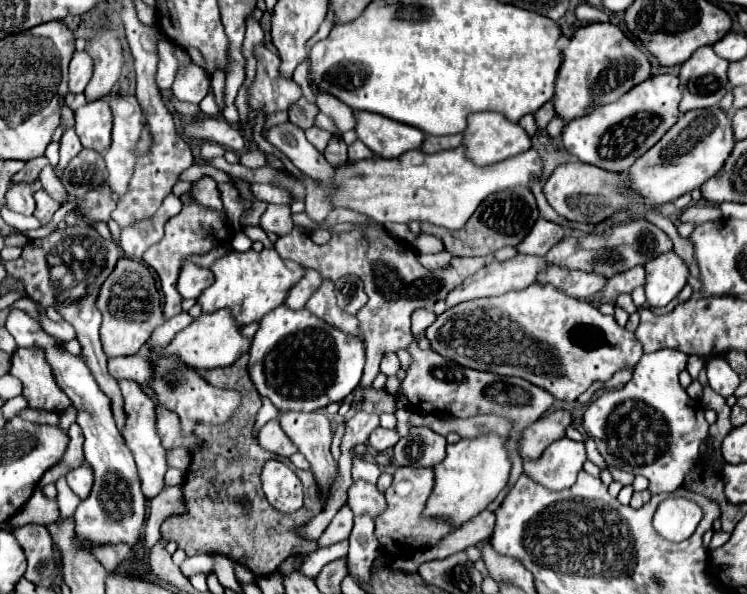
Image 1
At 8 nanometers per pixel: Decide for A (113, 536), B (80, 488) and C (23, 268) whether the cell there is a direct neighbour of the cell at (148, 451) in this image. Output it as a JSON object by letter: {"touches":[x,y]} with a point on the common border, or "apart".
{"A":{"touches":[135,464]},"B":"apart","C":{"touches":[123,403]}}

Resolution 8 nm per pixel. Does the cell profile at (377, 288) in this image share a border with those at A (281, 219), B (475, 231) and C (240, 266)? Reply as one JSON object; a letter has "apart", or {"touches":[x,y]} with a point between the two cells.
{"A":{"touches":[286,233]},"B":{"touches":[471,256]},"C":{"touches":[288,260]}}

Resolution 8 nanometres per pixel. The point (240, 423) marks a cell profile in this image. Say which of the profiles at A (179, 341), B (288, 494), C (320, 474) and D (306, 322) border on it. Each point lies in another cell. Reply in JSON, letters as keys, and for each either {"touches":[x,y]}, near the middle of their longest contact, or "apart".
{"A":{"touches":[222,367]},"B":{"touches":[294,473]},"C":{"touches":[316,487]},"D":{"touches":[249,377]}}

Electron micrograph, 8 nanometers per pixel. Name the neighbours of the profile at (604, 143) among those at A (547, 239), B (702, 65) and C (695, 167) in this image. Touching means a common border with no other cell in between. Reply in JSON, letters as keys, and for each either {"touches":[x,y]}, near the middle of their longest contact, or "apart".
{"A":"apart","B":{"touches":[680,93]},"C":{"touches":[654,144]}}

